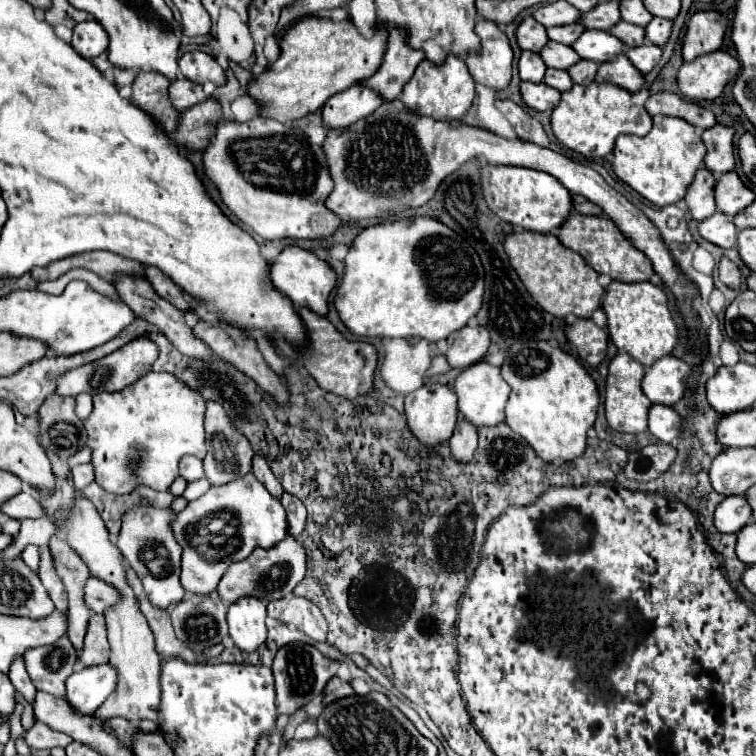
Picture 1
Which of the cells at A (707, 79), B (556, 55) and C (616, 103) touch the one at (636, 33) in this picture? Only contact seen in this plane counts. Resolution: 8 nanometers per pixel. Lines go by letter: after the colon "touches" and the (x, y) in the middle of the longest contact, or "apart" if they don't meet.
A: apart
B: apart
C: apart

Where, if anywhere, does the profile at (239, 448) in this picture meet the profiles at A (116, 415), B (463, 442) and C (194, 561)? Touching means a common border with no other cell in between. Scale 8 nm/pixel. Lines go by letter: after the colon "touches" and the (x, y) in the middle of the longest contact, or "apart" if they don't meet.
A: touches (204, 431)
B: apart
C: touches (257, 481)

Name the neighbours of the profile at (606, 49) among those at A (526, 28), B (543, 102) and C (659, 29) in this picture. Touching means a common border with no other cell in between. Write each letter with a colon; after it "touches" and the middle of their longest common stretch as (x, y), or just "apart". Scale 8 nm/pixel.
A: apart
B: apart
C: apart

